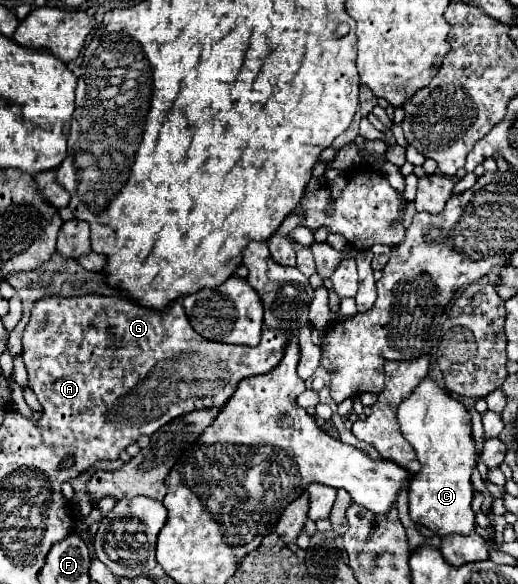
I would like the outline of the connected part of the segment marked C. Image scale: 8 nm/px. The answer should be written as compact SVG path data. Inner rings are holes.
M425 377L411 395L399 405L397 419L403 437L411 443L421 461L421 471L409 485L409 515L415 523L429 527L445 537L451 533L469 535L475 531L475 513L471 509L473 485L471 473L477 467L477 447L471 431L471 415L463 403L453 399L435 379Z

